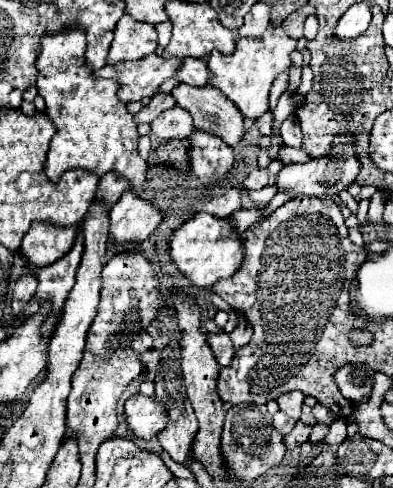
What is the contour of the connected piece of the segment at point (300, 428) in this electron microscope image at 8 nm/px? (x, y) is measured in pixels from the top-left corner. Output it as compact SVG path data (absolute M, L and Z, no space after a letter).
M296 422L294 430L292 430L290 434L286 434L286 436L284 436L286 448L288 448L288 450L292 450L292 448L298 448L300 444L304 444L304 442L308 440L310 432L312 432L312 426L306 426L304 422Z

